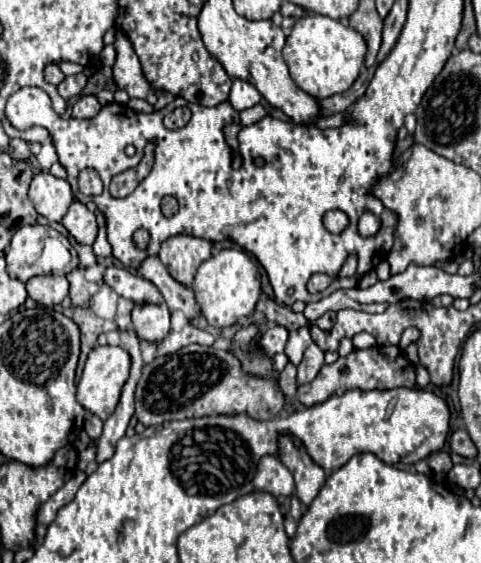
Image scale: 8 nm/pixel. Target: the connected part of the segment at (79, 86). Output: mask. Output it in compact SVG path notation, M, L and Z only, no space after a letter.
M75 74L75 76L67 76L57 88L59 88L59 94L65 100L69 100L69 98L79 96L85 86L87 86L87 76L85 74Z

